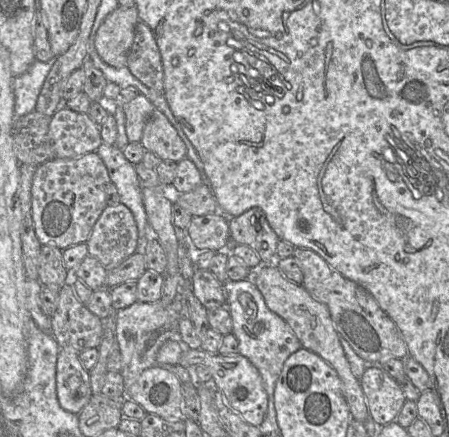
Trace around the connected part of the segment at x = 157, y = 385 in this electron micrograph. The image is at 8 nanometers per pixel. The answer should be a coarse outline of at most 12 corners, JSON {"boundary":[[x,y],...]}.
{"boundary":[[158,363],[127,390],[147,413],[187,418],[182,383]]}

